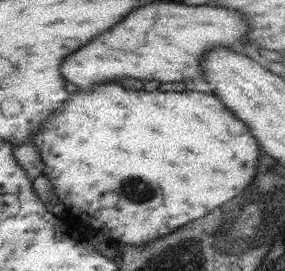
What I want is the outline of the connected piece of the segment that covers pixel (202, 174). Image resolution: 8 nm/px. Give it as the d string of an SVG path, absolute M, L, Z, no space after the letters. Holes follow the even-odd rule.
M101 85L93 89L93 93L75 93L65 103L63 111L58 111L55 117L46 119L45 127L41 127L39 133L34 133L32 143L39 150L39 155L44 164L41 174L50 179L59 201L64 205L65 212L79 217L83 223L87 223L92 232L101 232L107 241L117 241L128 245L143 245L163 235L175 231L178 227L195 221L209 211L221 207L223 203L239 197L249 183L253 181L259 165L260 153L262 153L257 140L252 136L249 128L237 119L213 94L196 92L195 90L182 91L181 93L145 93L145 91L125 91L118 85ZM105 191L113 191L119 195L119 203L113 209L105 209L99 205L99 195Z

